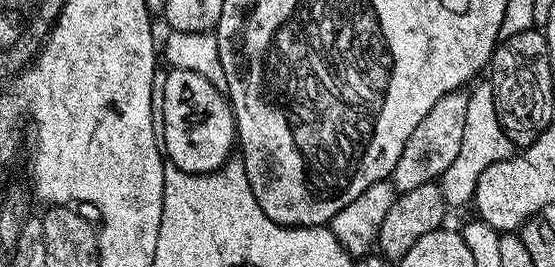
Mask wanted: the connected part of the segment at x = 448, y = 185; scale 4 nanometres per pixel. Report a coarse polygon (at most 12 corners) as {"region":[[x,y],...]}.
{"region":[[491,80],[468,93],[466,131],[438,179],[445,206],[469,204],[482,171],[510,155]]}

